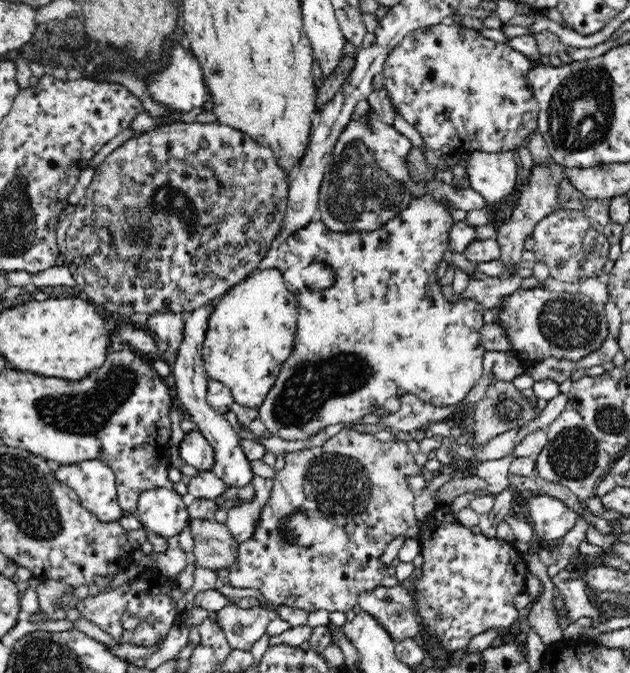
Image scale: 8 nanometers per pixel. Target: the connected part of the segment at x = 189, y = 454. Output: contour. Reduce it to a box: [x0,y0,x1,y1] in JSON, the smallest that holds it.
[178,430,213,471]

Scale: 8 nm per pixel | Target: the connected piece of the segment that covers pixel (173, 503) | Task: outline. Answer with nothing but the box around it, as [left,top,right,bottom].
[134,486,190,538]

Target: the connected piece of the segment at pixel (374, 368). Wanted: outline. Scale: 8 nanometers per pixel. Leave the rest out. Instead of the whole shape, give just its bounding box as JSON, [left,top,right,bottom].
[257,193,487,440]

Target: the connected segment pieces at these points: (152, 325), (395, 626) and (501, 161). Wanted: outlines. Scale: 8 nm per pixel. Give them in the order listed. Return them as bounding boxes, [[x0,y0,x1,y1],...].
[[145,312,185,349],[358,585,423,640],[462,150,518,203]]

